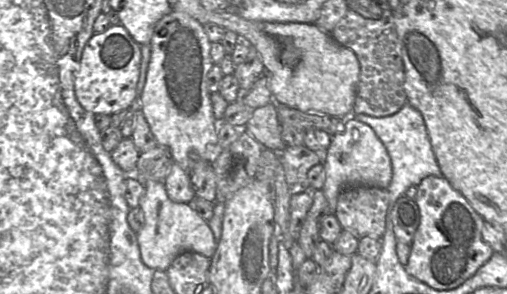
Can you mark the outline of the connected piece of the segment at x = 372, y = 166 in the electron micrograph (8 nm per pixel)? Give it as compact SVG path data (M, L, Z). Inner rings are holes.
M350 118L343 132L332 137L328 150L323 153L325 181L322 188L331 214L336 209L339 194L347 187L370 186L388 189L392 181L392 163L389 153L374 130L359 120Z

